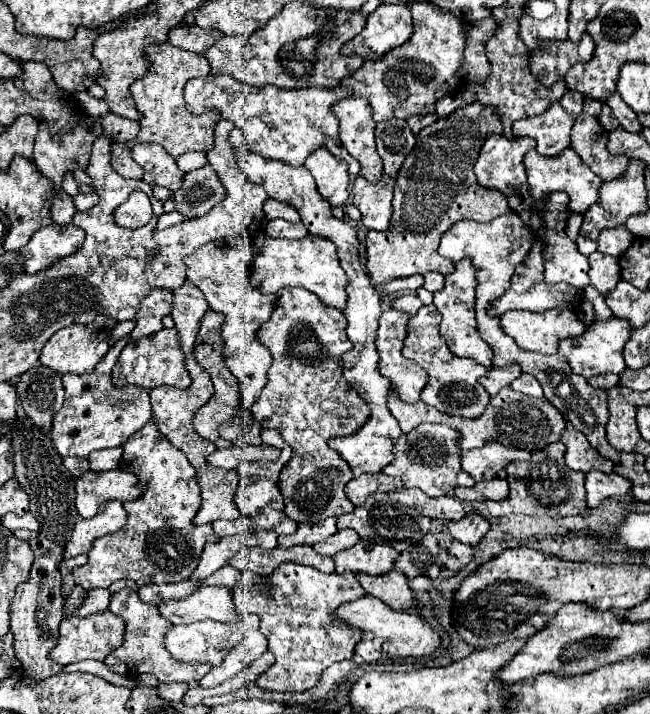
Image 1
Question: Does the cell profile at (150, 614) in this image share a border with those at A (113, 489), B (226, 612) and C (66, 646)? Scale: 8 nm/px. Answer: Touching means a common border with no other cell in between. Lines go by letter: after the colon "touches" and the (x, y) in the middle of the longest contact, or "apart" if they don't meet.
A: apart
B: touches (162, 616)
C: touches (124, 632)

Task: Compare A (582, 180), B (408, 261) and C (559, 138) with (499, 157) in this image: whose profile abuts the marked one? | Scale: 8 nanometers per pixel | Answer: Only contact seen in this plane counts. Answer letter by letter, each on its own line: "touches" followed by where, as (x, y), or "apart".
A: touches (527, 177)
B: touches (475, 175)
C: touches (528, 137)

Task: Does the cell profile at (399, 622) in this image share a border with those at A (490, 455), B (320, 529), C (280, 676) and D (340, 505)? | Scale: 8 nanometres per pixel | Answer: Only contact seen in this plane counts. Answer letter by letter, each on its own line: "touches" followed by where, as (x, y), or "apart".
A: apart
B: apart
C: touches (348, 625)
D: apart

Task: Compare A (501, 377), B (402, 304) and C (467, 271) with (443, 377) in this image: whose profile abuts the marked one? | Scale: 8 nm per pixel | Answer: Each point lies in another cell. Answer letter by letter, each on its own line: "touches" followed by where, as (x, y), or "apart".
A: touches (482, 384)
B: touches (417, 311)
C: touches (448, 346)

